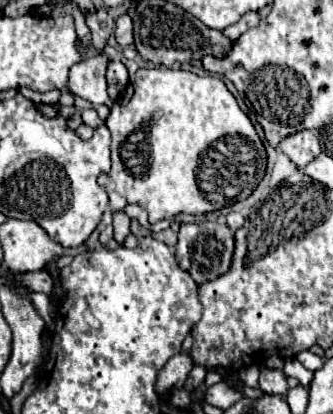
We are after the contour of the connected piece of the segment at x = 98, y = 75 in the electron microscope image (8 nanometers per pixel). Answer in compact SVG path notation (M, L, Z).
M97 55L95 59L87 59L87 63L77 63L71 69L69 91L73 95L91 101L93 105L113 107L113 101L107 95L105 67L107 67L107 59L103 55Z

